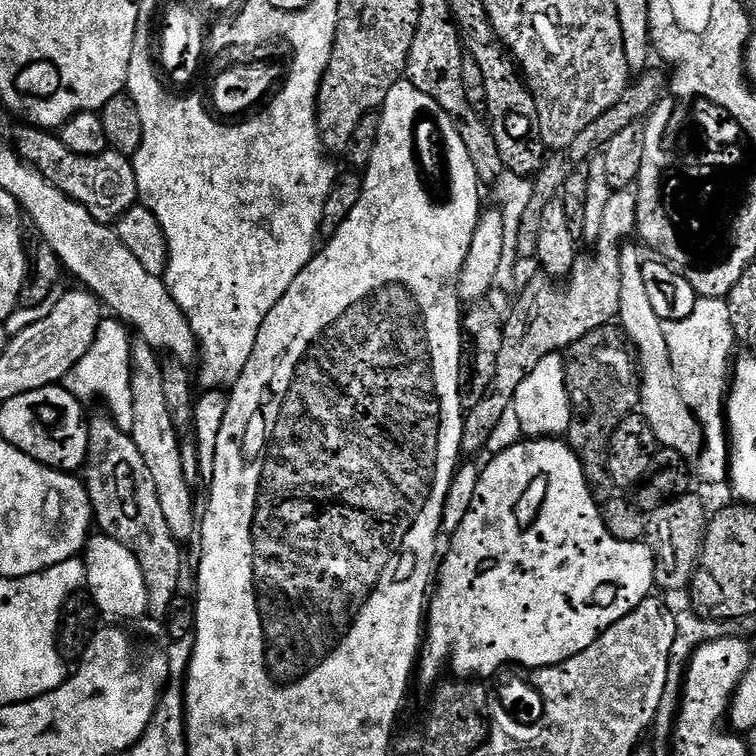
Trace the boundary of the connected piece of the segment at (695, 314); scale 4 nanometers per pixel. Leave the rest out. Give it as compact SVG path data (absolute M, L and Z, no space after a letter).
M697 299L690 318L664 321L666 346L670 346L670 362L680 379L680 389L696 415L704 432L704 447L700 449L700 476L708 484L720 484L730 476L730 437L726 427L726 397L730 391L732 347L737 347L736 331L730 322L727 299Z

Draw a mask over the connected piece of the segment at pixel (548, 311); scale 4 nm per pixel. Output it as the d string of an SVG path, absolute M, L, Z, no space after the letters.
M632 190L613 191L610 202L606 202L606 214L602 214L602 230L595 237L596 253L577 259L572 273L566 277L568 284L557 282L547 274L539 274L524 289L519 289L520 297L512 308L512 313L504 320L502 350L498 350L498 362L494 366L494 378L488 393L478 402L478 406L467 409L464 414L461 453L472 458L475 452L484 452L490 442L490 434L498 427L502 414L513 407L518 386L546 358L555 352L563 353L578 338L586 338L599 328L609 327L618 317L618 293L622 290L622 262L620 249L626 238L636 230L636 193Z

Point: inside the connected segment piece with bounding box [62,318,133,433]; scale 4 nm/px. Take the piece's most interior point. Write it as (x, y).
(105, 370)

